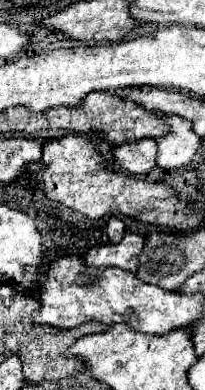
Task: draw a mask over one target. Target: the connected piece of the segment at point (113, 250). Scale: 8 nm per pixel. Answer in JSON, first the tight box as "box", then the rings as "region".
{"box":[85,231,143,271],"region":[[[127,231],[119,245],[107,243],[87,251],[85,263],[91,267],[119,267],[125,271],[135,271],[139,267],[139,253],[143,249],[143,237]]]}

